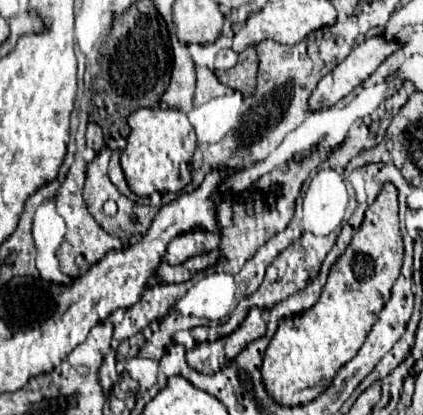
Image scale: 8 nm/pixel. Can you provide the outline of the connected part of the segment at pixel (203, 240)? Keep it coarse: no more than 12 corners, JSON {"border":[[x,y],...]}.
{"border":[[203,232],[171,240],[167,264],[219,248],[219,234]]}

